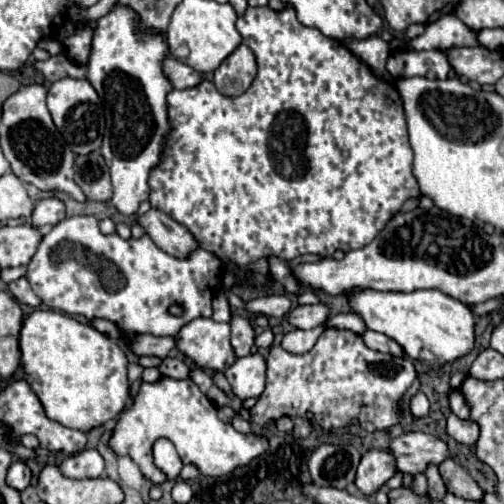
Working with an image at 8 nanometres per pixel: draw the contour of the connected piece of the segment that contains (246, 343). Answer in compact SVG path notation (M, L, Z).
M245 315L231 317L231 345L237 357L247 357L255 345L255 329Z

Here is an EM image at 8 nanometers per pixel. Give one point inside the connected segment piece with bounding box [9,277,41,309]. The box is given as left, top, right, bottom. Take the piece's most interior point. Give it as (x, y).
(21, 290)

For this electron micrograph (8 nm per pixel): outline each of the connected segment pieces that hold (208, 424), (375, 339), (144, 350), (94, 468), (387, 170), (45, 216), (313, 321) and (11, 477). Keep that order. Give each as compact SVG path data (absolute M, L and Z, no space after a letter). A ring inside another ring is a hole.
M161 377L157 383L143 383L133 405L127 407L113 429L111 449L117 455L129 455L143 475L159 485L167 480L166 475L153 463L153 443L159 437L167 437L175 443L177 453L185 465L195 465L205 477L229 475L237 467L249 465L253 459L261 457L267 449L267 437L255 433L239 433L231 423L223 423L217 417L217 407L199 391L191 379L175 381L171 377Z
M367 329L361 337L363 337L365 345L367 345L367 347L371 347L371 349L375 349L375 351L391 353L391 355L403 355L403 349L401 349L393 339L389 339L389 337L387 337L387 335L383 335L383 333L369 331L369 329Z
M141 335L137 337L129 349L137 355L159 355L167 357L167 353L177 345L177 337L155 337L155 335Z
M85 449L71 457L67 457L59 469L63 475L73 479L87 479L87 477L101 477L105 473L105 461L97 449Z
M285 5L281 11L273 11L269 7L247 7L245 15L237 19L237 29L243 37L243 43L257 57L257 69L259 69L257 77L241 97L221 95L215 89L213 81L207 81L207 79L199 87L193 87L187 91L173 89L171 95L167 95L169 115L171 115L171 135L167 139L167 151L159 167L155 167L149 179L151 207L171 215L175 221L185 225L203 249L219 255L221 259L231 259L239 267L247 267L251 261L261 259L261 257L279 257L279 259L289 261L299 255L313 253L325 259L325 257L331 257L337 249L347 253L347 251L365 247L383 231L383 227L391 221L391 217L401 209L401 205L407 199L421 197L421 191L411 173L413 151L409 145L403 101L397 93L397 87L391 81L375 75L371 67L365 65L359 57L355 57L347 47L343 47L341 41L325 37L315 27L301 25L291 5Z
M57 197L41 199L33 209L33 227L37 229L47 229L45 225L53 227L63 219L65 219L65 205Z
M323 303L319 305L299 305L293 311L289 311L289 323L297 329L313 329L327 319L327 307Z
M15 461L11 467L9 467L9 473L7 473L7 483L11 487L15 487L17 491L23 491L31 481L31 469L27 467L27 463L23 461Z

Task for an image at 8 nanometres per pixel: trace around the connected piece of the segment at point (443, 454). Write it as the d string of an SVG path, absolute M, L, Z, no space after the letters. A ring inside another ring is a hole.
M403 433L391 441L389 447L397 459L401 473L425 473L429 465L441 465L445 459L451 459L447 443L429 433Z

